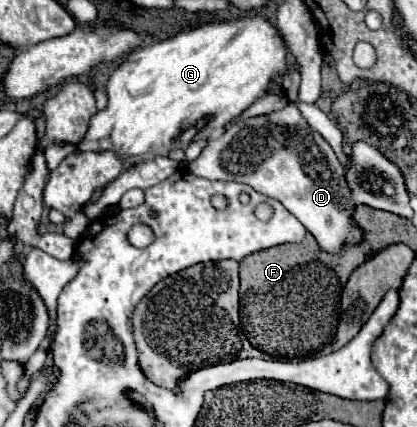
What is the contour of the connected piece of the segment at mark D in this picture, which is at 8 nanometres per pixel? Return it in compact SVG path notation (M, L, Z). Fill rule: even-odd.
M296 104L234 122L222 136L208 140L200 156L188 164L188 170L208 180L250 184L256 192L280 200L314 234L326 252L334 254L362 240L362 232L350 218L356 204L350 202L352 196L346 186L344 166L330 144L308 126ZM256 160L260 162L256 164Z

